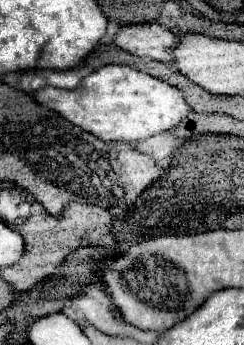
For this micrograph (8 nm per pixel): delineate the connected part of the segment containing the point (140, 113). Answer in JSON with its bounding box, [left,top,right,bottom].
[34,65,190,141]

